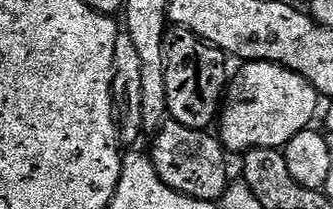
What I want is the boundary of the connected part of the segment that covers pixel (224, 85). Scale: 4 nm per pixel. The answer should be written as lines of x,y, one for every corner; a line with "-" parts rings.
168,26
167,35
163,38
165,53
165,89
167,90
167,114
181,125
192,127
198,131
210,128
216,122
229,86
229,71
227,75
228,56
218,47
207,43
200,35
192,33
188,27

